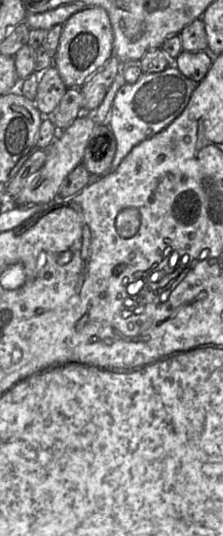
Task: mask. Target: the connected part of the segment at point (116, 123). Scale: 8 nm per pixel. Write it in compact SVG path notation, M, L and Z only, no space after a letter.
M170 64L165 70L156 73L142 73L134 83L126 83L114 97L108 126L116 139L116 153L106 174L114 171L131 150L172 123L187 106L197 83L185 77L179 69Z

